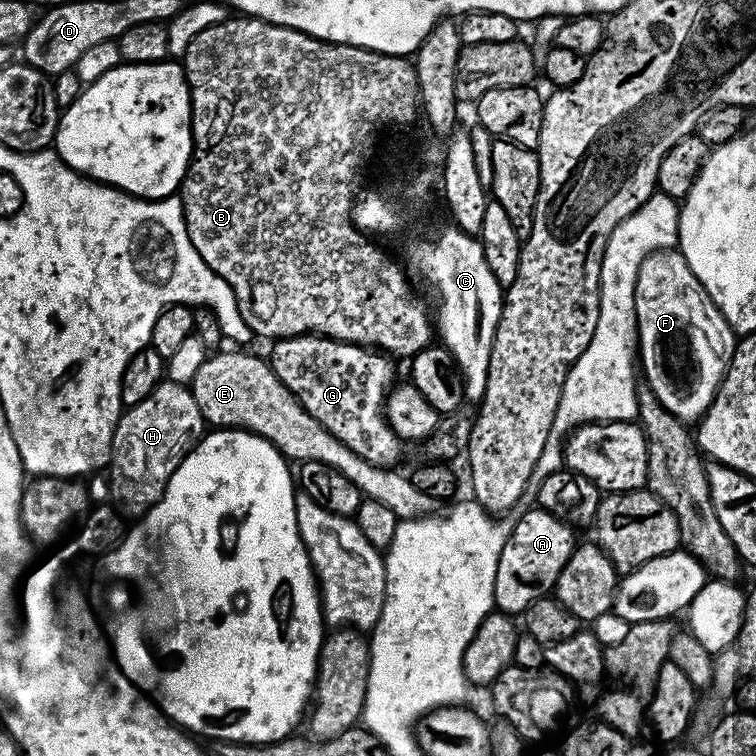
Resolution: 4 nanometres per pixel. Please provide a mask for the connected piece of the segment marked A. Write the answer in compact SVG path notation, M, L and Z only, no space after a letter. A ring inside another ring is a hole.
M532 506L520 521L512 524L512 535L504 545L500 563L506 572L520 580L526 579L529 572L532 575L532 584L538 591L551 593L555 589L558 574L562 574L573 548L578 543L577 537L572 537L571 530L573 531L559 515L539 506Z

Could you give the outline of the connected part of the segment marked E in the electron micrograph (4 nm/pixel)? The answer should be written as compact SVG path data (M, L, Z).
M220 352L217 356L209 355L201 364L201 368L190 383L194 402L198 402L198 410L204 416L209 425L220 430L247 430L261 436L273 444L281 456L289 461L309 460L312 464L325 464L336 472L345 476L351 487L359 490L367 499L377 500L382 506L389 508L395 514L397 521L419 520L422 516L435 513L438 508L437 500L423 487L411 484L404 476L399 476L396 470L377 468L363 460L356 452L352 451L344 441L333 436L331 432L319 424L314 417L305 410L304 405L296 399L296 396L274 374L271 363L267 359L259 360L248 352Z

